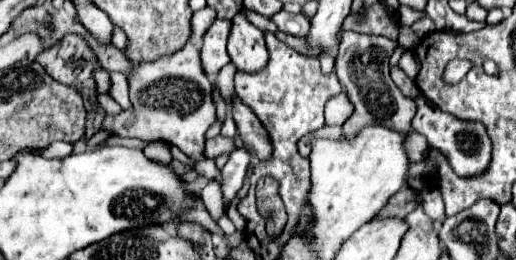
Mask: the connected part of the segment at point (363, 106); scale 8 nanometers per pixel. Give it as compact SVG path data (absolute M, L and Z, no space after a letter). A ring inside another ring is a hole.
M345 30L341 34L341 50L335 56L335 74L343 84L343 90L353 104L353 114L343 124L343 136L353 138L357 130L363 130L371 124L381 124L389 130L397 130L401 134L409 134L411 120L415 116L415 102L401 94L401 90L389 78L389 58L395 50L397 42L385 36L361 34L353 30Z

